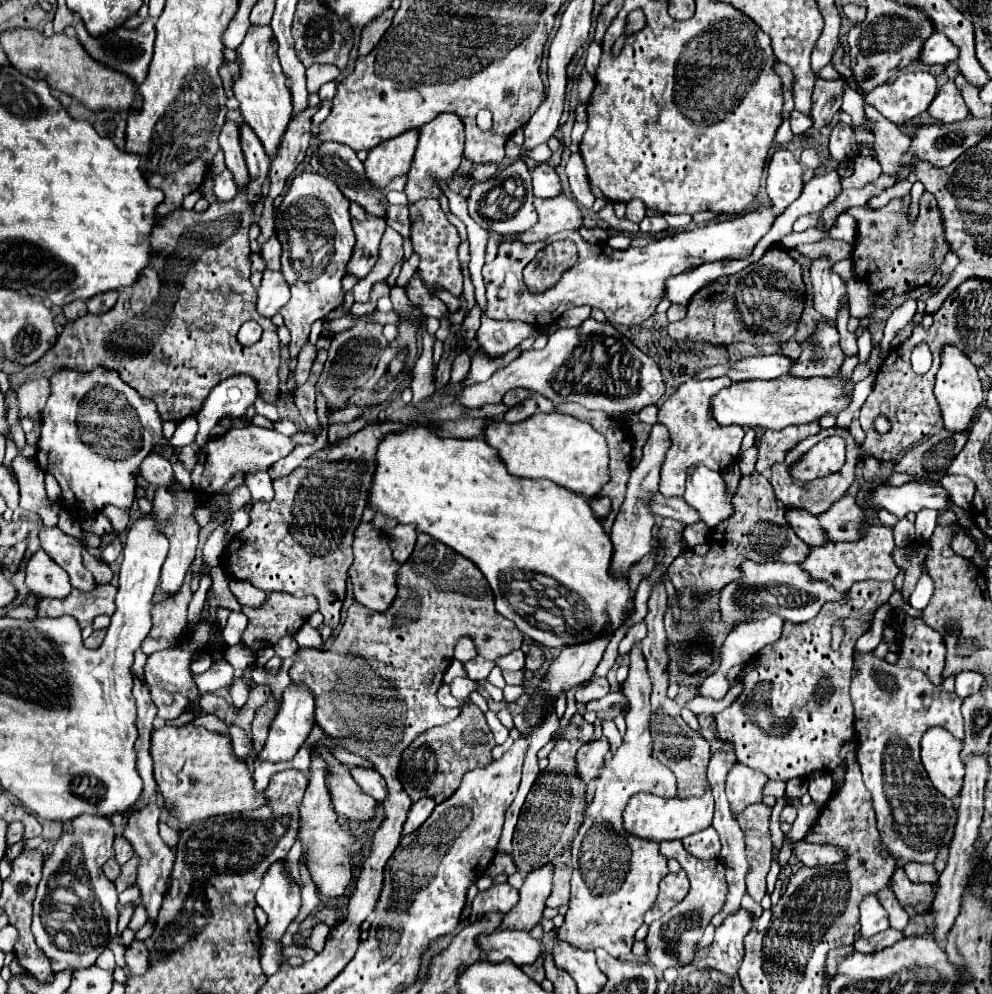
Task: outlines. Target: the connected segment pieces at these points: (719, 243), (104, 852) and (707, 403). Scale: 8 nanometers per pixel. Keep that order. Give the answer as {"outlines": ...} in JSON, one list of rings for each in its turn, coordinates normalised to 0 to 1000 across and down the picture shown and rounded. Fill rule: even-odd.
{"outlines":[[[[786,149],[780,153],[774,165],[772,191],[778,201],[776,209],[764,209],[760,213],[754,213],[752,217],[728,223],[714,223],[714,227],[688,231],[679,237],[671,237],[645,249],[635,247],[631,252],[621,252],[613,245],[595,245],[587,241],[583,231],[575,231],[575,241],[583,245],[583,264],[575,272],[571,272],[558,288],[542,296],[534,294],[534,290],[526,282],[526,272],[540,258],[540,254],[552,245],[552,241],[538,245],[510,241],[502,247],[502,258],[498,260],[498,264],[486,270],[490,286],[490,318],[500,322],[526,322],[544,330],[548,326],[560,324],[571,312],[593,306],[597,310],[609,312],[615,326],[647,326],[659,316],[659,310],[667,302],[669,284],[673,278],[685,276],[696,266],[710,266],[728,260],[750,262],[758,258],[760,247],[776,231],[782,217],[788,215],[788,211],[808,195],[808,167],[796,151]]],[[[83,819],[83,821],[77,821],[73,827],[71,827],[71,835],[65,835],[63,841],[58,843],[54,855],[52,855],[52,861],[48,861],[44,865],[44,881],[38,889],[38,899],[36,899],[36,905],[34,905],[34,926],[32,926],[32,940],[36,942],[36,948],[38,952],[46,958],[46,962],[50,964],[52,968],[52,976],[65,976],[69,972],[73,974],[87,974],[87,972],[93,972],[95,966],[97,966],[97,954],[93,954],[93,948],[91,954],[87,956],[87,944],[85,942],[101,942],[101,960],[105,956],[105,950],[107,950],[107,944],[115,944],[117,942],[117,928],[119,928],[119,897],[115,893],[115,889],[103,879],[103,871],[105,867],[113,861],[113,847],[115,847],[115,841],[117,841],[117,835],[115,835],[115,829],[109,821],[99,821],[99,819]],[[54,897],[67,897],[69,899],[69,905],[65,907],[79,907],[79,909],[63,909],[63,907],[54,907],[52,899]],[[52,944],[81,944],[81,946],[75,946],[75,956],[60,956],[56,954],[54,946]]],[[[716,380],[716,382],[696,382],[690,384],[663,412],[663,425],[667,425],[677,441],[677,449],[671,455],[671,463],[667,467],[665,475],[665,495],[669,499],[688,499],[690,497],[690,485],[692,485],[692,473],[698,467],[710,467],[716,473],[730,475],[744,463],[744,453],[750,441],[748,429],[726,429],[718,419],[718,400],[732,388],[736,388],[738,382],[728,380]]]]}

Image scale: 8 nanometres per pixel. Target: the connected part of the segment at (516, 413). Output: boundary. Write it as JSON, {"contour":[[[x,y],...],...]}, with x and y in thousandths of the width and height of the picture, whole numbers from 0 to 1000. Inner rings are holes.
{"contour":[[[532,400],[532,402],[516,408],[516,410],[508,416],[508,423],[510,423],[510,425],[524,425],[524,423],[534,421],[540,412],[542,412],[542,410],[540,410],[540,402],[538,402],[538,400]]]}

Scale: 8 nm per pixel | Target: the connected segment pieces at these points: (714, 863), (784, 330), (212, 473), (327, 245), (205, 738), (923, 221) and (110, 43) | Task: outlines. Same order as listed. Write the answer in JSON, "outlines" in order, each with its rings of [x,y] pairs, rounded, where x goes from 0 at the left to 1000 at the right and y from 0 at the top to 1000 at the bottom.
{"outlines":[[[[685,845],[665,847],[665,857],[671,859],[671,863],[683,865],[696,885],[696,895],[694,895],[692,903],[683,911],[679,911],[671,922],[667,922],[663,928],[657,928],[653,942],[649,944],[649,948],[653,952],[651,962],[653,962],[655,970],[661,976],[669,978],[673,974],[685,974],[685,972],[692,972],[702,966],[704,948],[710,942],[710,934],[716,930],[718,922],[728,915],[728,911],[732,907],[732,899],[734,899],[734,889],[730,883],[732,873],[728,871],[728,867],[724,863],[718,863],[718,865],[702,863],[696,857],[692,857],[692,853],[688,851]]],[[[784,245],[774,249],[770,258],[756,270],[734,278],[732,286],[724,282],[704,292],[694,306],[694,316],[685,324],[673,326],[679,342],[706,342],[718,348],[734,348],[740,344],[758,346],[792,346],[804,332],[813,306],[808,268]]],[[[250,427],[246,431],[234,431],[214,443],[214,449],[210,447],[208,451],[202,451],[200,455],[200,465],[196,467],[192,479],[194,479],[194,491],[204,497],[218,497],[222,495],[238,475],[258,475],[258,473],[270,473],[274,467],[278,467],[282,461],[294,455],[298,447],[292,445],[286,437],[278,433],[270,433],[255,427]]],[[[304,173],[300,175],[278,211],[278,239],[284,245],[284,276],[292,288],[292,302],[282,310],[286,328],[292,332],[292,360],[298,360],[310,342],[313,328],[339,312],[347,304],[345,280],[349,276],[349,264],[357,249],[357,231],[353,223],[353,201],[331,179]]],[[[192,728],[173,732],[165,730],[153,736],[151,759],[155,763],[155,783],[163,799],[165,811],[181,829],[192,831],[198,825],[256,815],[268,807],[264,797],[256,795],[256,785],[246,769],[234,761],[232,742]]],[[[938,193],[927,197],[927,217],[923,227],[917,227],[909,215],[909,203],[917,203],[917,197],[903,199],[887,211],[879,211],[877,207],[863,207],[855,211],[855,215],[865,221],[865,239],[859,256],[861,276],[867,282],[873,282],[881,294],[901,290],[901,296],[909,296],[938,284],[938,280],[946,274],[950,258],[956,254],[944,199]]],[[[147,20],[143,26],[139,26],[135,30],[119,26],[115,30],[109,30],[103,36],[93,36],[83,22],[79,22],[75,28],[77,28],[77,36],[83,42],[85,50],[95,60],[99,60],[101,64],[105,64],[105,66],[129,76],[135,85],[143,85],[145,82],[147,72],[149,72],[149,64],[153,60],[153,46],[155,46],[155,36],[157,36],[157,28],[155,28],[153,20]]]]}

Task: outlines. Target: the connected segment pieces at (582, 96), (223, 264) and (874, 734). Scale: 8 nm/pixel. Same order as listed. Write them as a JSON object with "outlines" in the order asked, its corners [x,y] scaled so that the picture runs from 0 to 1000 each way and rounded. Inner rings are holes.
{"outlines":[[[[589,70],[589,74],[583,78],[583,101],[587,105],[591,105],[595,95],[597,95],[597,91],[599,91],[599,78]]],[[[246,123],[242,125],[242,143],[248,159],[248,167],[252,173],[252,185],[250,193],[242,193],[236,203],[230,205],[212,205],[208,213],[196,213],[196,211],[185,211],[177,209],[173,215],[159,219],[157,227],[151,233],[151,247],[155,249],[151,256],[151,266],[141,274],[139,282],[133,288],[127,288],[121,292],[119,304],[115,306],[113,312],[105,316],[85,316],[83,320],[71,322],[63,336],[58,338],[56,346],[36,364],[32,366],[32,374],[48,374],[52,370],[75,370],[75,372],[93,372],[97,368],[97,342],[111,342],[117,350],[109,352],[111,356],[105,356],[105,368],[119,372],[121,380],[129,384],[139,396],[151,400],[157,404],[159,414],[163,423],[177,423],[181,425],[183,421],[198,416],[208,402],[212,390],[216,390],[220,384],[234,376],[252,376],[260,382],[260,392],[262,396],[270,402],[276,404],[280,394],[282,394],[282,382],[280,382],[280,364],[282,364],[282,342],[278,336],[278,328],[272,324],[272,320],[266,320],[258,314],[258,294],[252,286],[252,243],[250,243],[250,229],[256,223],[256,209],[254,203],[262,201],[264,195],[264,185],[270,177],[272,171],[272,159],[268,159],[268,153],[264,151],[264,143],[260,137],[248,127]],[[181,306],[198,306],[200,314],[194,314],[196,310],[188,310],[188,314],[181,316]],[[137,322],[141,328],[131,328],[127,332],[125,328]],[[250,322],[256,322],[264,328],[264,340],[256,348],[244,348],[238,340],[242,328]],[[115,338],[121,338],[117,344],[113,342]],[[151,348],[151,354],[137,354],[137,352],[147,352]]],[[[863,656],[861,668],[865,674],[857,690],[857,700],[863,720],[865,765],[871,789],[879,797],[885,835],[889,835],[889,845],[905,869],[915,865],[940,869],[946,855],[960,845],[964,809],[940,791],[927,767],[927,742],[935,732],[952,730],[962,742],[970,744],[970,704],[962,696],[940,688],[931,676],[909,674],[881,660],[881,656]]]]}

